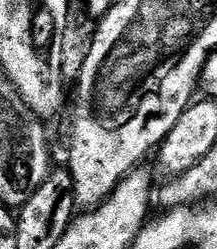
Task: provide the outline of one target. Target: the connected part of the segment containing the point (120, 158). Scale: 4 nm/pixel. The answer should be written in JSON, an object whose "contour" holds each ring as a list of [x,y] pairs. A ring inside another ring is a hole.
{"contour":[[[73,108],[74,128],[70,131],[70,164],[68,170],[74,179],[72,198],[79,208],[93,209],[103,202],[114,190],[121,179],[126,178],[139,166],[142,158],[153,152],[150,139],[158,135],[158,131],[142,131],[138,123],[132,123],[128,118],[121,124],[119,131],[101,127],[99,120],[86,119],[82,111]]]}

